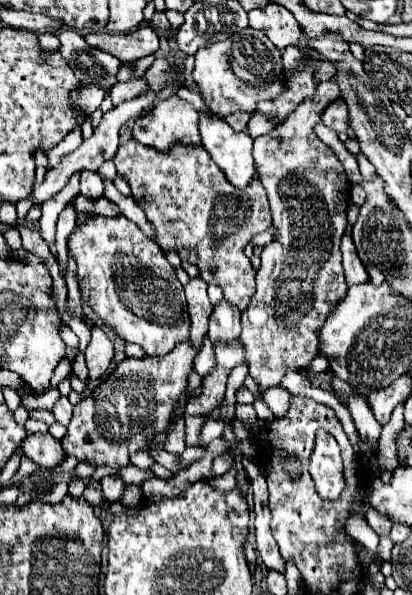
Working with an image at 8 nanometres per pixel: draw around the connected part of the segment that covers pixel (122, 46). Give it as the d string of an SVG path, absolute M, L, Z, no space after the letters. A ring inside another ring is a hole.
M141 27L137 31L121 33L121 35L89 33L89 35L85 35L85 41L95 49L111 53L113 57L117 57L123 63L153 55L159 49L159 37L151 27Z

